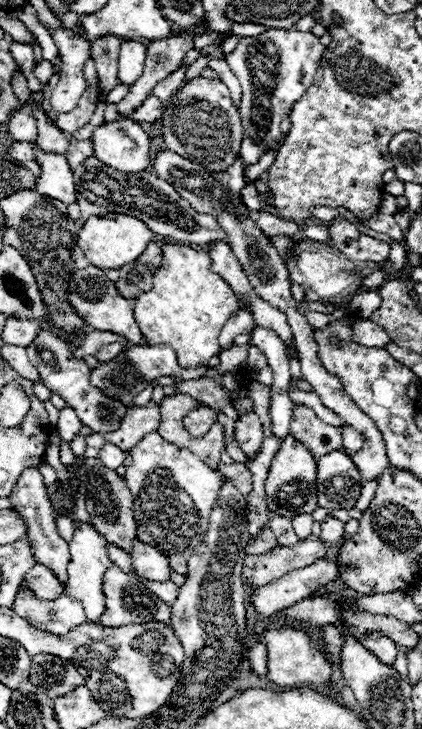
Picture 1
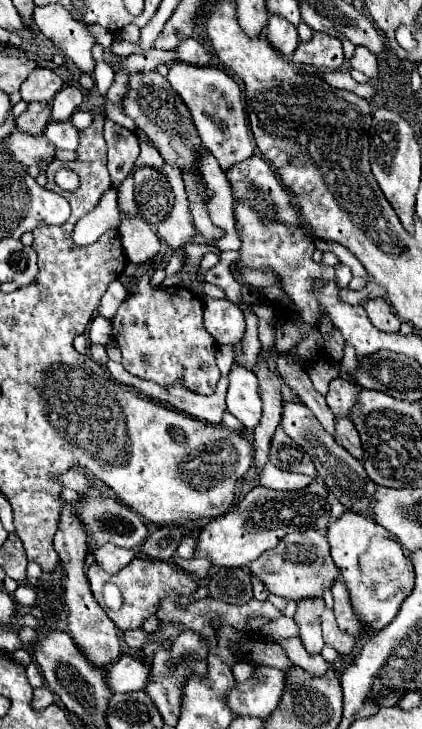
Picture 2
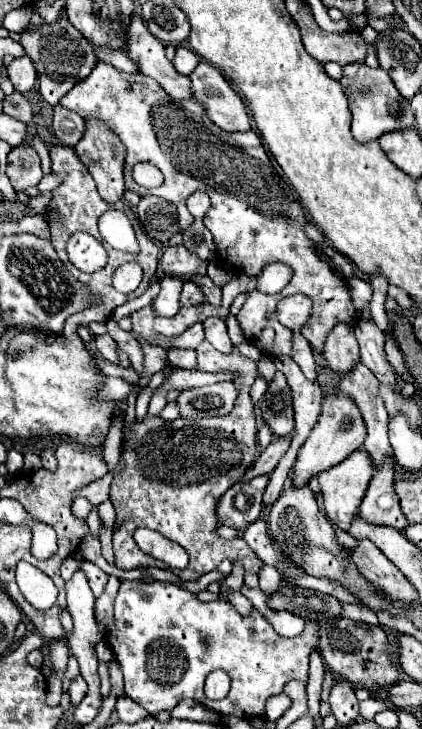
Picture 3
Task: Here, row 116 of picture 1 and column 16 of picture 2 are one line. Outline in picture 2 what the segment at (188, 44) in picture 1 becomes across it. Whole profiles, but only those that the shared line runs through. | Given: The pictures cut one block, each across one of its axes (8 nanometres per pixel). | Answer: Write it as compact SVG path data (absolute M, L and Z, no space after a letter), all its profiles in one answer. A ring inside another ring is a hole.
M30 102L26 112L18 116L16 126L18 130L32 134L32 136L40 136L44 132L44 126L50 122L50 108L44 102Z

